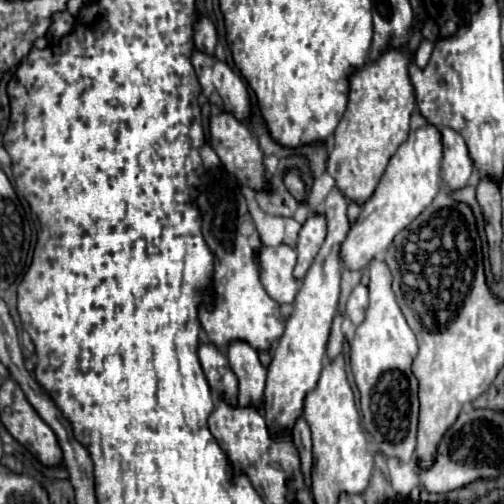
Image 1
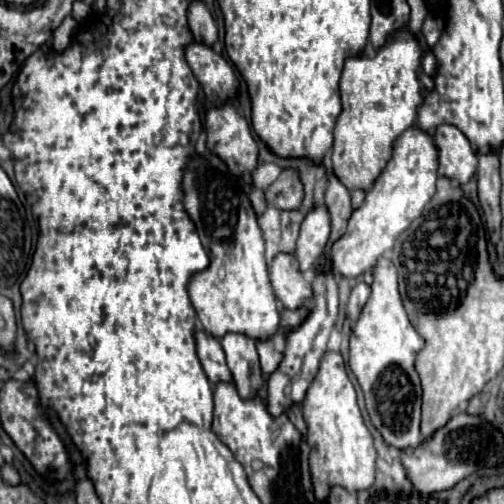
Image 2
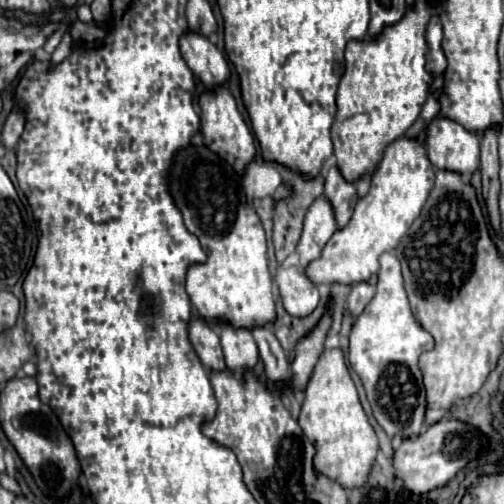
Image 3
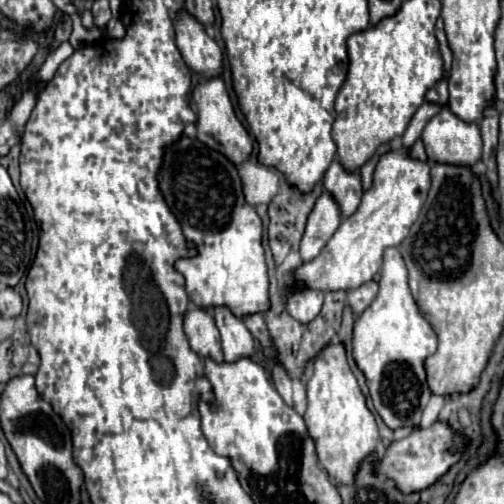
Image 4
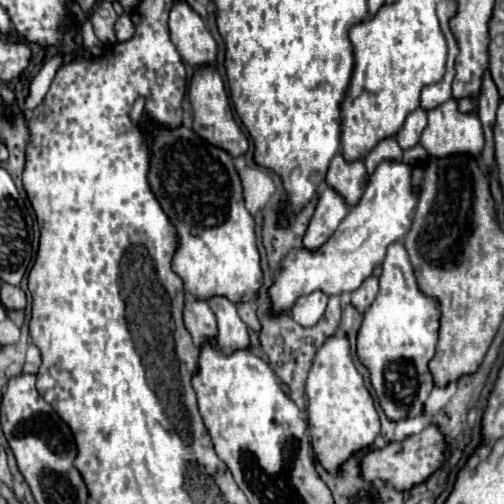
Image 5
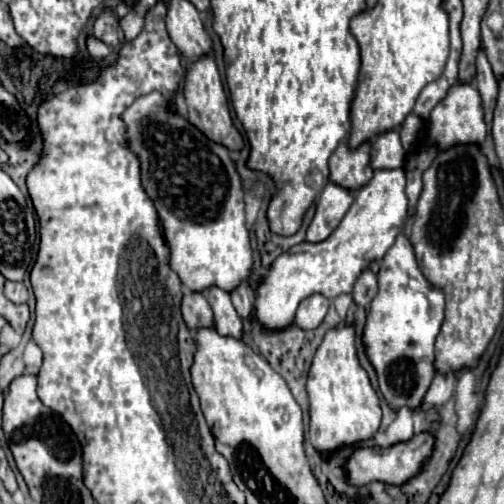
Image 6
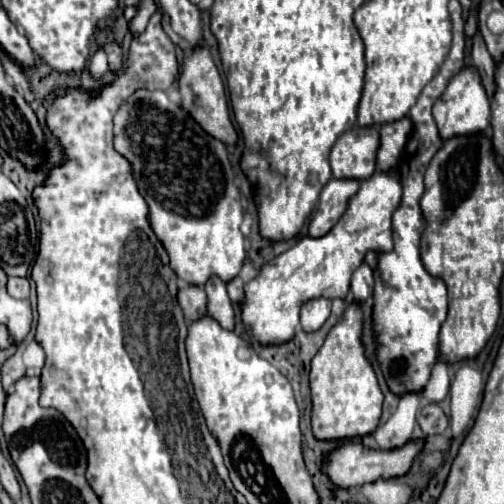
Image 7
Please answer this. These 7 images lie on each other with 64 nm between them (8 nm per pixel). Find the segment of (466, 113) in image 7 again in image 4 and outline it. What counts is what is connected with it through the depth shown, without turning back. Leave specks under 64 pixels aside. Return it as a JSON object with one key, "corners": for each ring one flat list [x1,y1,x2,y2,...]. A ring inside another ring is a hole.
{"corners":[[448,106,430,118,422,140,430,162,474,166,482,156,478,124,460,120]]}

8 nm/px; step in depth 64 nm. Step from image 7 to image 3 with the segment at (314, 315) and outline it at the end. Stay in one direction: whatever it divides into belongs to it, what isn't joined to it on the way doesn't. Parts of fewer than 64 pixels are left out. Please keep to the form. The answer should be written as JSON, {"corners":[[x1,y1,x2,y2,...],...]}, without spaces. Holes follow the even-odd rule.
{"corners":[[278,268,276,270,276,284,284,302,284,308,292,316,308,316,314,312,320,302,318,288,306,278,304,270,292,268]]}

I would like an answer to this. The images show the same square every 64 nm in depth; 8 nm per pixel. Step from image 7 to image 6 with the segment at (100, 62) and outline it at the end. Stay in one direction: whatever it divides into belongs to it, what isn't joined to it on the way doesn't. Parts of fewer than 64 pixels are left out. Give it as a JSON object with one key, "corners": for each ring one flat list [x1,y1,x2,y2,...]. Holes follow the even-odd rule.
{"corners":[[88,38,88,50,90,50,90,56,94,56,94,60,98,64,104,62,106,56,110,56,110,48,104,42,96,40,96,38]]}

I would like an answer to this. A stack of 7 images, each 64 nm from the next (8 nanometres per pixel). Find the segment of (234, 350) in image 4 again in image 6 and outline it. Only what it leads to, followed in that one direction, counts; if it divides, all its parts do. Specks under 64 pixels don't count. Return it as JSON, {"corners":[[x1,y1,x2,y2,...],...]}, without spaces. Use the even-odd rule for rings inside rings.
{"corners":[[208,288,204,292,204,296,208,298,210,306,212,306,212,312,214,312,214,324,216,324,216,330,224,336,234,336,234,338,240,338,242,336,242,322,230,302,230,296,228,292,224,292,222,288]]}

